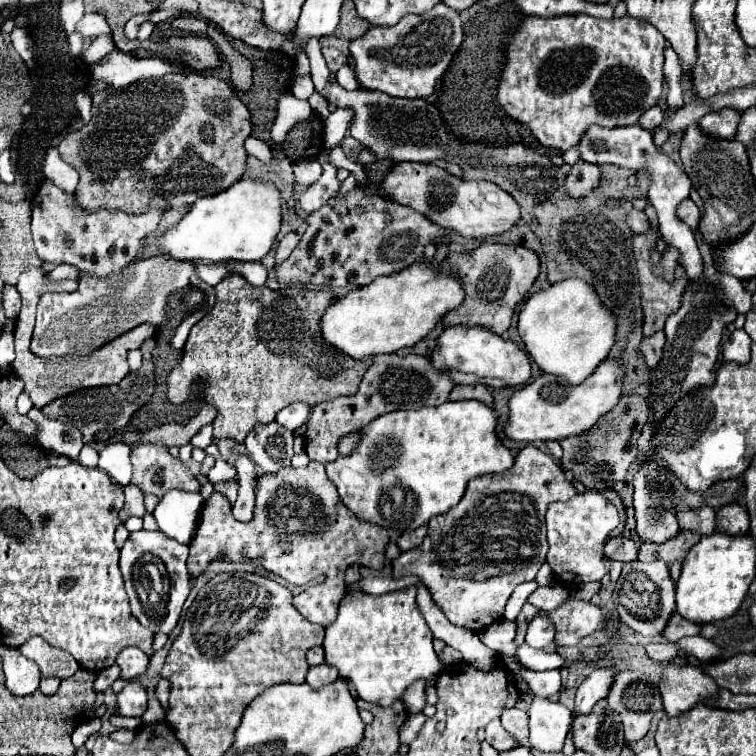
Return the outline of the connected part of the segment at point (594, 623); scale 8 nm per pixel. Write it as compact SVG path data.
M574 597L566 599L554 611L538 611L538 613L550 617L556 629L554 643L564 649L576 647L586 635L594 633L596 629L602 629L606 623L606 617L600 607L592 605L590 601L582 601Z

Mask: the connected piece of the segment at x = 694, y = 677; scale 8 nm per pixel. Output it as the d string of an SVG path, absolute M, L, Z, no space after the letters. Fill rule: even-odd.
M666 663L660 679L660 693L666 715L674 717L702 705L702 699L714 697L714 693L718 693L718 685L696 665Z

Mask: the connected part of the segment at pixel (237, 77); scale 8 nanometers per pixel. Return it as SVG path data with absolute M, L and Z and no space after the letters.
M222 37L222 41L216 41L220 55L224 57L224 61L230 63L232 69L232 83L238 91L248 91L252 87L252 65L246 57L242 57L226 37Z

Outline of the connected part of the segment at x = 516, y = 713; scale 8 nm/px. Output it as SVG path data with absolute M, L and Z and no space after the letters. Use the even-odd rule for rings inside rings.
M504 709L502 715L500 715L500 721L504 725L504 729L514 735L514 739L526 747L528 743L528 713L526 711L520 711L520 709Z

